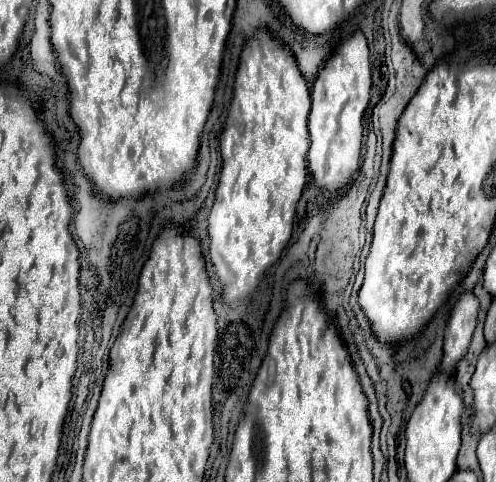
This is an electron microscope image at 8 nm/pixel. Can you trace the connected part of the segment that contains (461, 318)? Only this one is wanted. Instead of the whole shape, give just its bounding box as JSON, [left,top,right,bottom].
[440,292,480,374]

